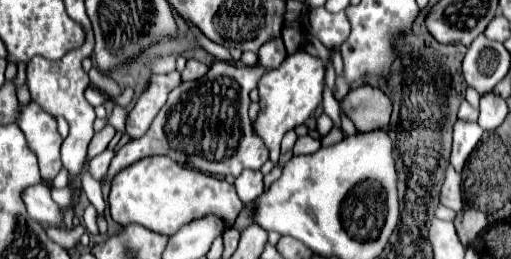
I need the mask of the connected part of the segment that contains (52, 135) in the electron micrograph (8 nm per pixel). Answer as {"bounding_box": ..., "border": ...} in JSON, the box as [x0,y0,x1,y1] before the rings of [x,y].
{"bounding_box":[19,102,61,178],"border":[[[35,102],[20,104],[19,126],[31,146],[31,150],[39,158],[39,168],[43,178],[55,178],[61,170],[61,134],[57,132],[57,122],[51,114],[39,108]]]}

